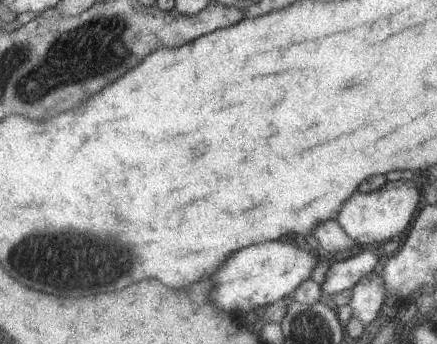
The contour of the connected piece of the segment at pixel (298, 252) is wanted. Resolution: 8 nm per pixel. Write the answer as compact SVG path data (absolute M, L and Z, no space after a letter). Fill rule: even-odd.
M283 236L280 240L250 245L238 252L234 252L231 258L222 264L222 268L213 275L211 279L214 282L214 290L210 294L210 302L214 302L220 310L226 310L226 312L240 316L255 308L267 307L286 297L293 298L294 292L304 280L309 278L314 266L316 266L316 262L323 257L324 255L321 252L314 250L308 252L302 246L298 246L297 243L290 242L286 236Z

